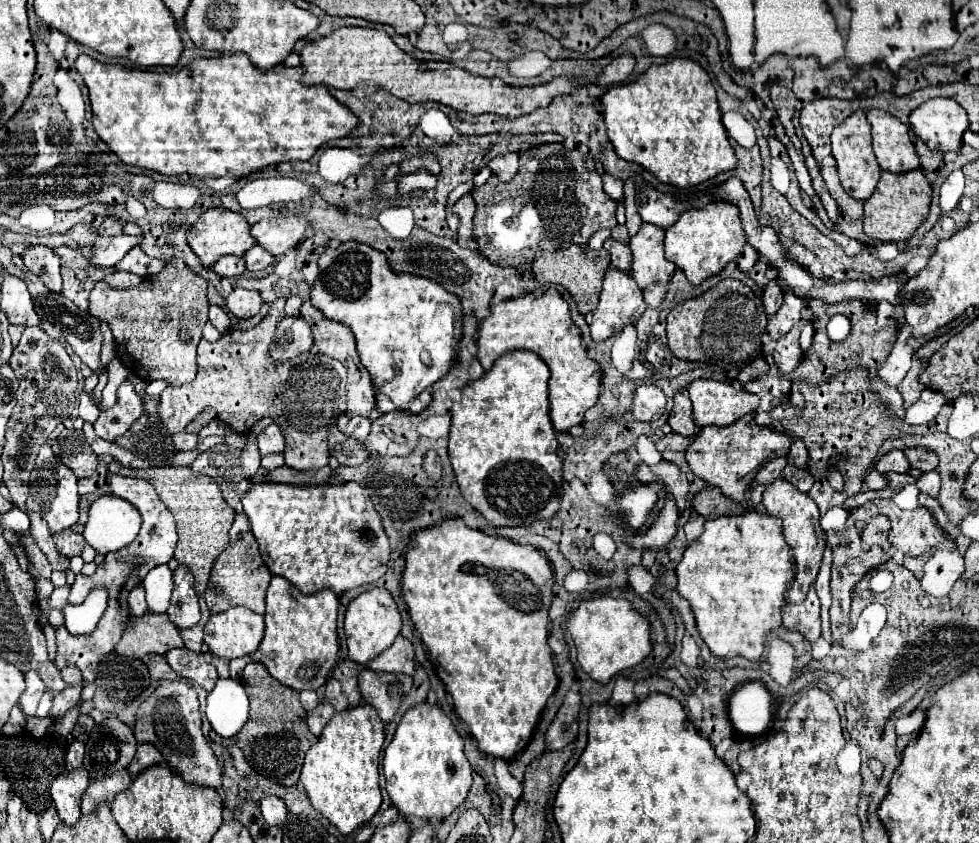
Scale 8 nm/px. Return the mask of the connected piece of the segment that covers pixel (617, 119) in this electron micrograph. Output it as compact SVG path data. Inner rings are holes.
M674 58L668 64L650 66L644 74L636 78L636 82L610 88L606 96L600 98L600 104L604 106L602 114L608 128L608 138L614 144L616 154L622 160L640 164L664 184L672 184L676 188L694 188L720 172L734 170L736 166L736 156L722 124L716 90L710 76L698 62Z

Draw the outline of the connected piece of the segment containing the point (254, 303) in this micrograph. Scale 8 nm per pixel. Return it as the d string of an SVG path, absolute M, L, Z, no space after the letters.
M234 288L232 294L226 298L226 306L236 318L252 318L260 312L262 300L256 290Z

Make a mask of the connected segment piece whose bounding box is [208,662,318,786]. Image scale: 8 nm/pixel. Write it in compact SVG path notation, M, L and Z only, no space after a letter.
M250 662L242 672L242 684L250 698L250 714L242 730L232 738L222 738L216 732L210 732L210 740L218 744L236 744L246 756L246 762L264 778L278 782L282 786L294 786L300 778L302 762L306 750L318 740L306 724L306 710L300 706L300 692L294 688L286 688L284 684L276 682L268 670L258 664Z

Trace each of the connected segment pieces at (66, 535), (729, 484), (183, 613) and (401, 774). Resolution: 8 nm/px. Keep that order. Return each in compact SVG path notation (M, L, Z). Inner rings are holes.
M70 528L68 530L62 530L54 536L54 544L56 544L56 550L66 556L66 558L72 558L72 556L80 556L84 546L86 546L86 540L82 534L76 534L72 532Z
M746 414L730 426L704 426L694 442L686 448L686 462L698 478L720 488L728 498L738 498L754 482L756 470L760 470L760 466L772 458L786 456L790 452L790 444L792 438L788 434L758 426L754 414Z
M178 566L174 570L174 582L176 588L172 592L168 616L176 624L178 630L192 628L200 622L200 606L198 606L198 594L194 590L194 576L186 566Z
M428 702L412 706L400 720L396 734L390 742L390 746L384 752L382 768L386 776L386 790L392 800L392 804L398 808L398 812L404 818L420 818L420 820L432 820L432 818L448 818L460 804L464 804L468 790L472 786L472 768L468 758L462 752L462 738L454 730L450 718L440 710L440 706L430 706Z

